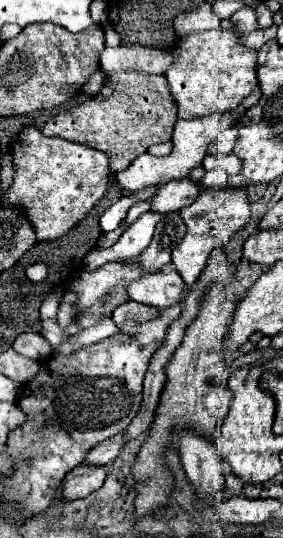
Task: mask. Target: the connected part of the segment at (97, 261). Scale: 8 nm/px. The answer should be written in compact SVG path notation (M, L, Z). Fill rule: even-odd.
M145 212L139 216L111 248L97 248L85 256L85 270L97 270L107 262L125 262L135 268L141 268L139 256L151 244L155 224L161 220L161 214Z

